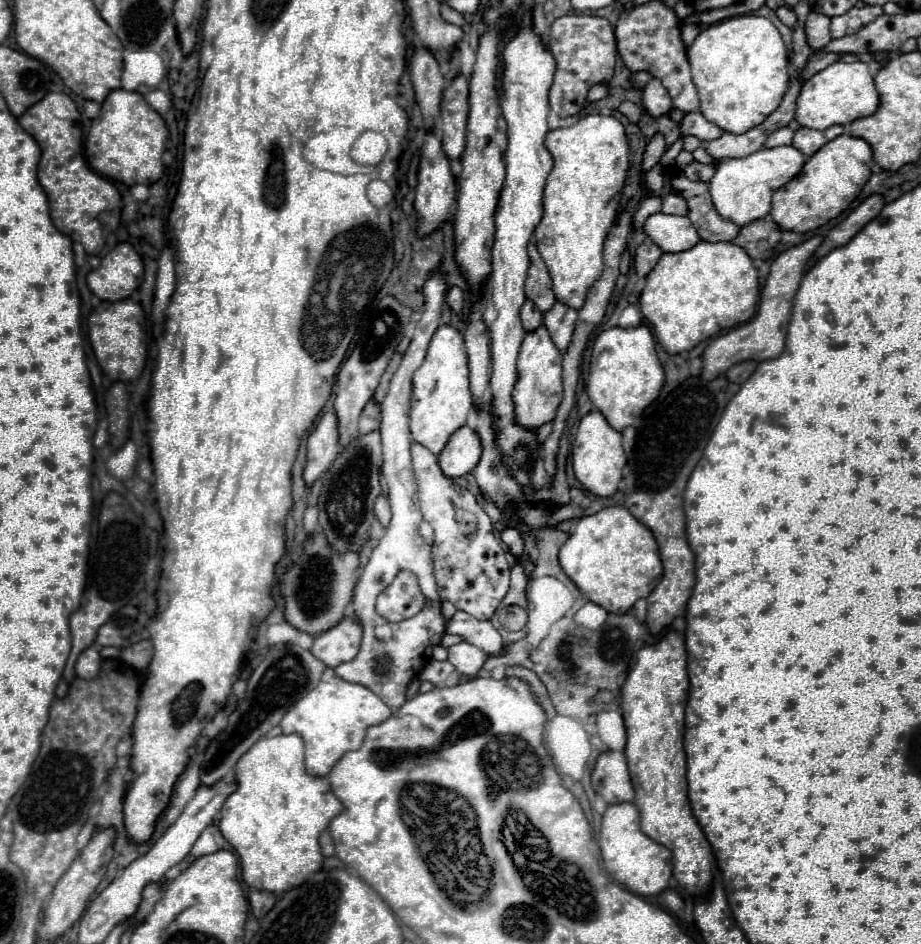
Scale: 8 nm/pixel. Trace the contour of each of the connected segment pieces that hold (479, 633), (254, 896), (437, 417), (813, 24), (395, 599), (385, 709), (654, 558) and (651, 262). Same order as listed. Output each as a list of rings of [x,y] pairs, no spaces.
[[[457,610],[453,618],[445,624],[445,632],[457,634],[465,638],[469,644],[479,646],[485,654],[501,654],[503,652],[503,638],[493,628],[491,622],[477,620],[463,610]]]
[[[251,890],[249,894],[249,902],[251,902],[251,910],[257,918],[263,918],[271,908],[273,908],[273,902],[277,900],[275,894],[269,894],[265,890]]]
[[[439,326],[433,334],[425,362],[417,368],[413,376],[413,394],[411,394],[411,436],[415,442],[429,448],[433,454],[439,454],[449,436],[465,426],[467,414],[473,408],[473,396],[469,392],[469,368],[465,342],[457,328]]]
[[[811,12],[807,16],[805,34],[807,34],[807,42],[809,42],[809,46],[813,50],[821,50],[821,48],[825,48],[831,42],[829,22],[831,22],[831,18],[827,18],[827,16],[819,14],[819,12]]]
[[[399,572],[397,578],[379,594],[377,612],[389,622],[401,622],[419,612],[419,586],[417,576]]]
[[[327,668],[321,682],[305,698],[301,698],[281,720],[285,734],[297,732],[305,740],[305,764],[309,774],[325,776],[333,764],[349,750],[359,750],[369,726],[377,726],[391,716],[391,708],[369,688],[341,680],[333,668]]]
[[[607,506],[597,514],[577,520],[573,534],[559,550],[559,564],[571,582],[607,612],[625,614],[635,600],[647,598],[663,574],[657,542],[625,506]]]
[[[647,238],[635,252],[635,270],[639,276],[647,276],[649,270],[657,264],[657,260],[661,258],[663,250],[651,240]]]

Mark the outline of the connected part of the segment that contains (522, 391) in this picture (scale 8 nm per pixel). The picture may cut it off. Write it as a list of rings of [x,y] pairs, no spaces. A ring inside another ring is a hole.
[[[541,324],[537,330],[531,330],[525,334],[521,352],[519,352],[519,380],[513,392],[515,402],[515,416],[517,422],[527,428],[539,428],[545,422],[551,422],[555,418],[555,410],[561,404],[563,398],[563,386],[561,386],[561,352],[549,338],[549,332]]]

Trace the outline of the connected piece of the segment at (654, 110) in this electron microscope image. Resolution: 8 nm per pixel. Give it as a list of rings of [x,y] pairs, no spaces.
[[[653,78],[643,88],[643,106],[651,116],[663,116],[671,110],[671,98],[659,78]]]

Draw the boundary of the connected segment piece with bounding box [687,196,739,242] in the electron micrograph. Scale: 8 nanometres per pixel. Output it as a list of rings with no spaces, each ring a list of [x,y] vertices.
[[[703,196],[689,198],[689,214],[687,216],[695,224],[699,236],[707,242],[727,242],[739,234],[739,226],[735,222],[721,218],[717,214],[713,202],[709,208],[709,204],[705,204]]]

